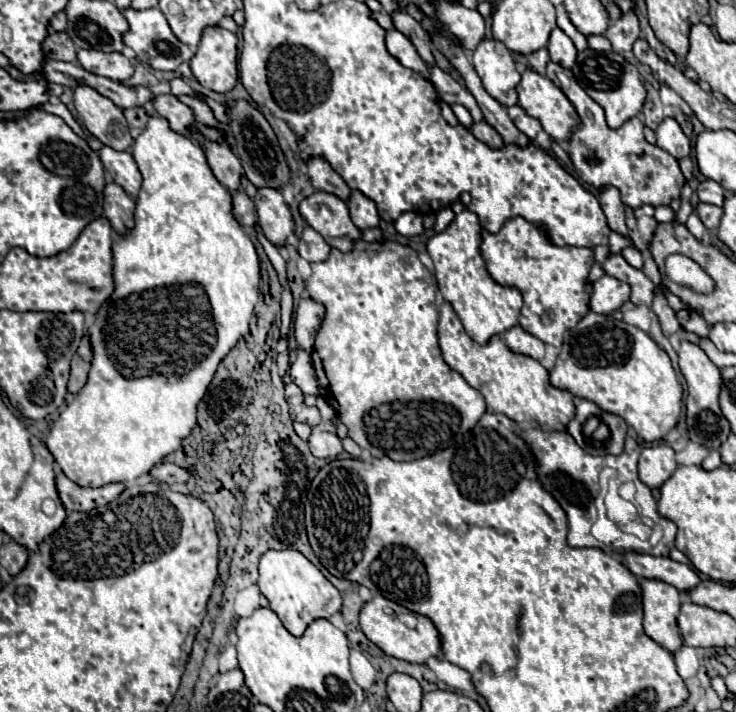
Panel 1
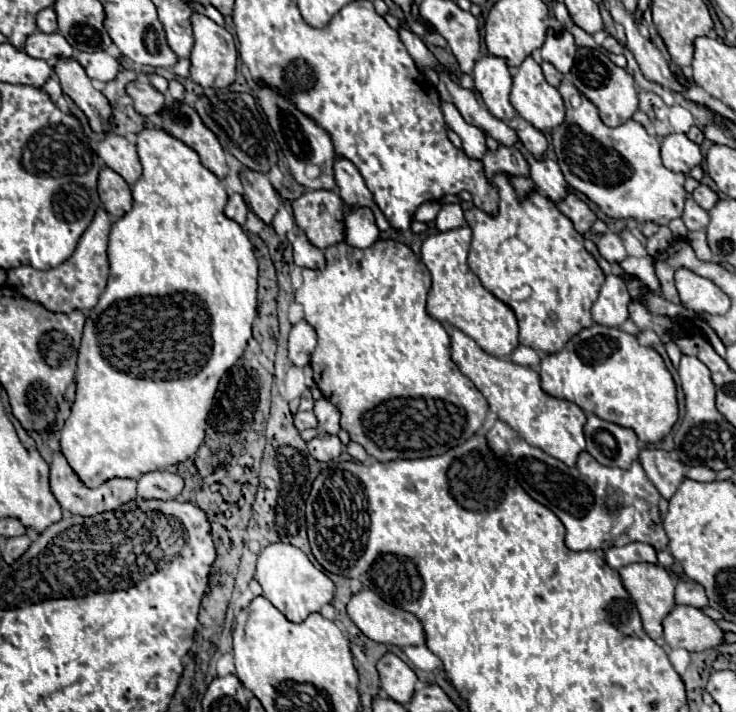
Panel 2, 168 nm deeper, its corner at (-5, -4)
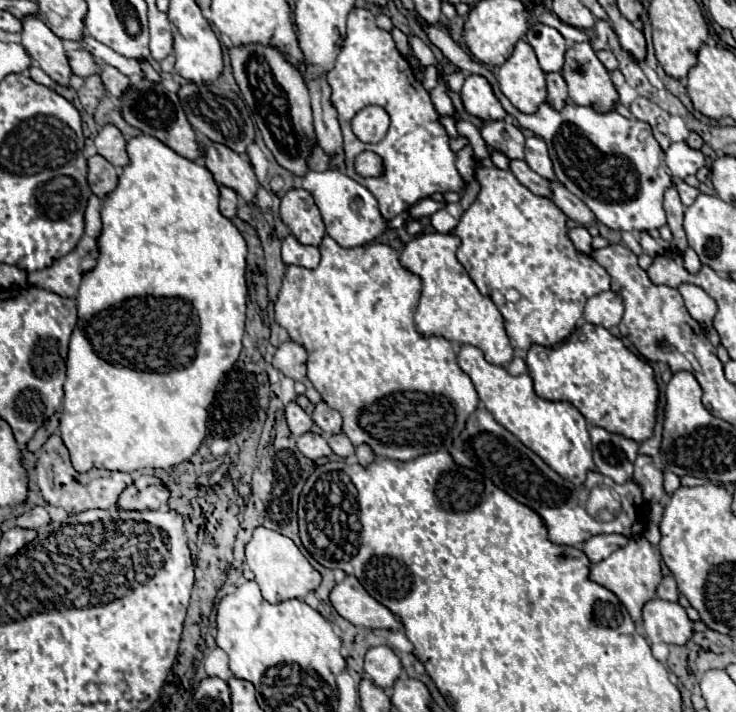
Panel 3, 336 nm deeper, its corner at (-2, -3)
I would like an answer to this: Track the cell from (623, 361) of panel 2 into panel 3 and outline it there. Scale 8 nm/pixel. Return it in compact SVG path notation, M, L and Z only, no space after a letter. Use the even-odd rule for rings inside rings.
M582 323L570 339L556 347L532 345L526 357L534 391L548 401L572 403L588 423L642 443L654 435L658 411L658 383L654 369L632 353L606 327Z

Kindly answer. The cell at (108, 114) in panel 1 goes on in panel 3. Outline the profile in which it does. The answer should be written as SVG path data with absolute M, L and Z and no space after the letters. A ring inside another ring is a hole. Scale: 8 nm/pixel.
M26 17L22 25L22 45L32 61L58 85L70 87L70 77L74 77L74 73L66 61L62 39L58 39L38 17Z

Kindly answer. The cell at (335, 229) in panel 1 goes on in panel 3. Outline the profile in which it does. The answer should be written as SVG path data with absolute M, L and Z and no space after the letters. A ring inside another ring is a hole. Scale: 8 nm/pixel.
M290 189L280 203L282 221L290 227L296 239L304 245L320 245L326 235L320 211L314 203L314 197L306 189Z

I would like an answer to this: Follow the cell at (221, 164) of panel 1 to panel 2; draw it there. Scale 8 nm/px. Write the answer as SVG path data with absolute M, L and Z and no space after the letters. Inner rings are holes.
M185 102L169 104L159 112L159 120L161 120L161 128L167 134L181 140L183 144L187 144L199 154L201 164L205 168L209 168L219 178L227 176L229 168L225 162L225 152L217 142L217 136L201 122L193 106Z

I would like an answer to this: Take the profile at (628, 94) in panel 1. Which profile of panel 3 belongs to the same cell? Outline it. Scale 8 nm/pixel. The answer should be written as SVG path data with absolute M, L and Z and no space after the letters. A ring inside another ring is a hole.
M574 43L574 45L568 47L562 77L568 85L568 95L576 105L594 107L600 113L608 113L620 103L620 95L618 95L618 91L612 83L612 77L610 77L608 69L602 65L602 61L598 61L598 57L596 57L594 49L590 47L590 43Z

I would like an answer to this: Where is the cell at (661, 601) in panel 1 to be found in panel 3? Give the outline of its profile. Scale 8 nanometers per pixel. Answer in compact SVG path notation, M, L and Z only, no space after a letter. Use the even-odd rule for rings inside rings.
M630 537L624 549L618 549L608 559L592 565L590 579L610 589L628 609L634 623L642 625L642 605L646 605L646 601L656 599L658 581L662 581L660 557L654 553L654 547L646 541L646 537Z

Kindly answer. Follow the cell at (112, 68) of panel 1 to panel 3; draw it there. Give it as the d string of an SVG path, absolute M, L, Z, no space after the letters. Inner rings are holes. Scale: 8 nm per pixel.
M68 51L68 61L70 61L70 67L72 71L78 75L78 77L90 77L94 73L98 73L98 65L94 61L94 57L88 53L88 51Z

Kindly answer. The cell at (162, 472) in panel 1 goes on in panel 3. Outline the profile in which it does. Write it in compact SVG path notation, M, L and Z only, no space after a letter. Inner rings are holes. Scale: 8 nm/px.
M142 473L138 479L134 479L132 485L124 489L124 493L118 499L120 509L160 509L170 497L168 487L158 479L156 475Z

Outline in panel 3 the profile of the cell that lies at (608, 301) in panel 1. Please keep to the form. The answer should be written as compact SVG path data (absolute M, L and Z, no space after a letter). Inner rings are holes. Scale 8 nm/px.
M612 289L590 297L584 307L584 319L588 323L602 325L606 329L618 325L622 319L622 313L624 313L622 297L618 297L618 293L614 293Z

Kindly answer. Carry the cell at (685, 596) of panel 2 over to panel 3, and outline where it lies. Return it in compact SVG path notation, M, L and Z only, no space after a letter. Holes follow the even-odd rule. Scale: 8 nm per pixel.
M664 577L662 583L658 585L656 593L658 593L658 599L666 599L666 601L678 601L678 597L680 597L674 577Z

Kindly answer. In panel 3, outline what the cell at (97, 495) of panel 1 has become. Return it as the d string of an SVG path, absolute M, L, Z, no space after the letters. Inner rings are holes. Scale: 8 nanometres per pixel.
M56 431L36 453L38 463L36 463L36 475L38 475L38 485L42 489L44 499L54 505L66 509L70 515L72 513L82 513L86 509L98 507L98 509L110 509L116 505L120 493L132 483L132 477L128 473L120 471L102 471L102 469L90 469L88 473L78 473L74 471L68 449L60 439L60 433Z

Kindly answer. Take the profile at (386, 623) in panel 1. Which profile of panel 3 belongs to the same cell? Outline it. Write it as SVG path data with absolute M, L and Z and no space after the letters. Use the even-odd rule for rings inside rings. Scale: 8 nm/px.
M348 575L342 583L334 587L330 593L332 607L352 625L366 627L366 629L384 629L384 631L404 631L402 621L384 605L374 601L360 585L360 581Z

